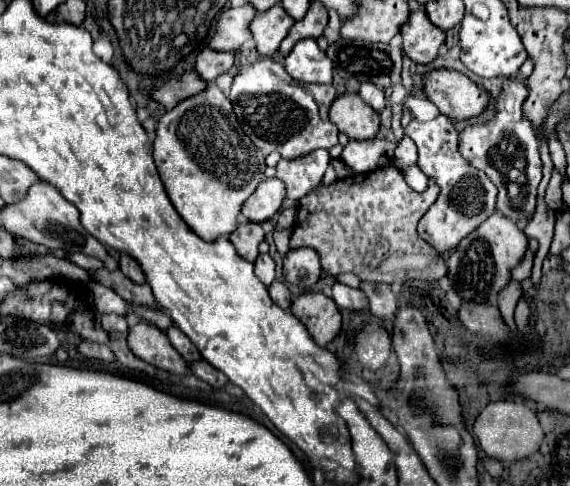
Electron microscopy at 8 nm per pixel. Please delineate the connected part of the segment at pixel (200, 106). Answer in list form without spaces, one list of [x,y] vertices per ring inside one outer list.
[[[209,84],[203,94],[179,102],[179,106],[161,116],[157,124],[153,158],[175,210],[205,242],[215,242],[215,238],[227,238],[235,230],[243,202],[255,192],[259,182],[265,180],[267,168],[263,152],[259,152],[259,148],[241,130],[229,98],[213,84]]]

